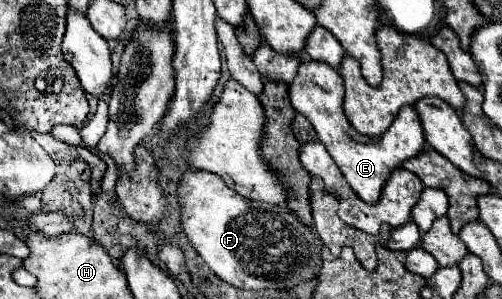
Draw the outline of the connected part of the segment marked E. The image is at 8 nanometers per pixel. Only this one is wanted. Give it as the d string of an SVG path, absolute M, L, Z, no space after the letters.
M301 62L297 76L289 84L289 98L297 112L301 112L315 128L319 140L331 154L333 162L343 172L345 180L353 188L353 192L365 202L377 202L381 196L381 186L385 184L391 170L399 168L405 160L423 152L425 136L417 112L413 106L403 106L397 120L385 130L381 136L365 136L359 134L347 120L343 112L343 78L337 74L335 68L327 66L325 62Z

